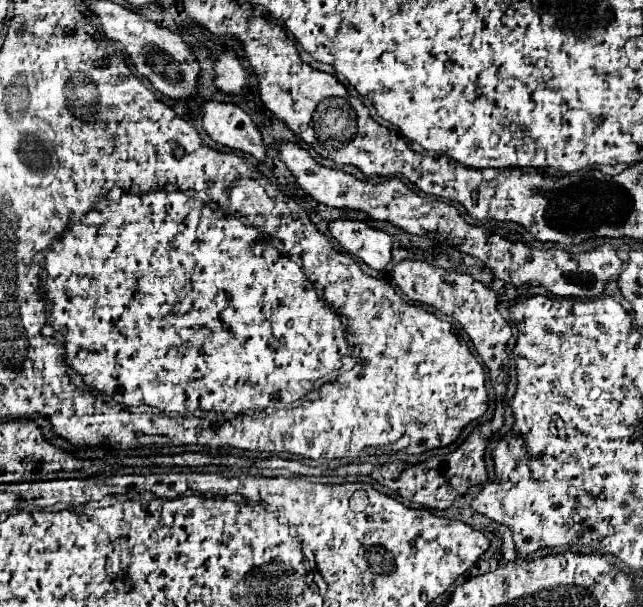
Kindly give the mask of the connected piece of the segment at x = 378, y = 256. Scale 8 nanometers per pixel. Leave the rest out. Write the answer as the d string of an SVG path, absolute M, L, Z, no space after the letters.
M358 220L330 222L330 234L346 252L358 256L374 270L386 270L392 260L392 238Z

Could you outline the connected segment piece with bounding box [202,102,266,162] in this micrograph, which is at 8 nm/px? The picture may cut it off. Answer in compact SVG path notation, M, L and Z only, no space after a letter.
M206 102L202 122L214 142L246 152L260 162L266 160L262 134L242 108L234 104Z

